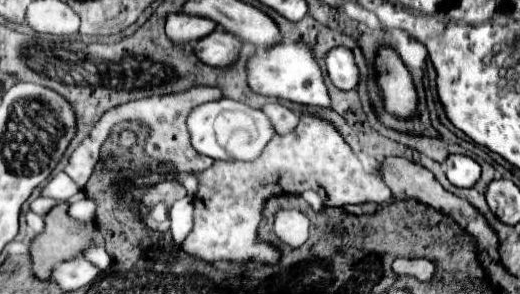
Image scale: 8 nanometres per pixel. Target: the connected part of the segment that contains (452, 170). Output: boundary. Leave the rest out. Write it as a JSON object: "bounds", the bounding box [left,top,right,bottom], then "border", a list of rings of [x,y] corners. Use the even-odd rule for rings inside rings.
{"bounds":[445,154,481,188],"border":[[[451,154],[445,160],[445,174],[453,186],[459,188],[471,188],[477,184],[481,176],[481,166],[463,154]]]}

